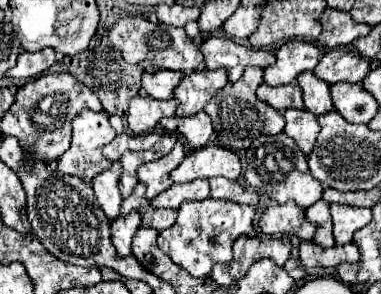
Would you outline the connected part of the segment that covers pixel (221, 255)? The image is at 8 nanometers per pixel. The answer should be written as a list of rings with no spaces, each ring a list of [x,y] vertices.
[[[218,199],[188,201],[180,205],[176,225],[172,225],[172,229],[164,229],[164,233],[158,235],[158,247],[192,277],[208,277],[214,263],[232,259],[232,245],[240,235],[256,235],[252,225],[254,213],[254,205]]]

